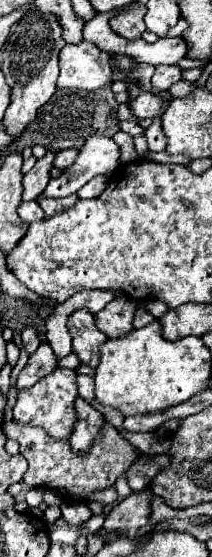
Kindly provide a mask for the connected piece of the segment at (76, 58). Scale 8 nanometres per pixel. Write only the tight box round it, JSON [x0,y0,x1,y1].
[56,42,112,90]

